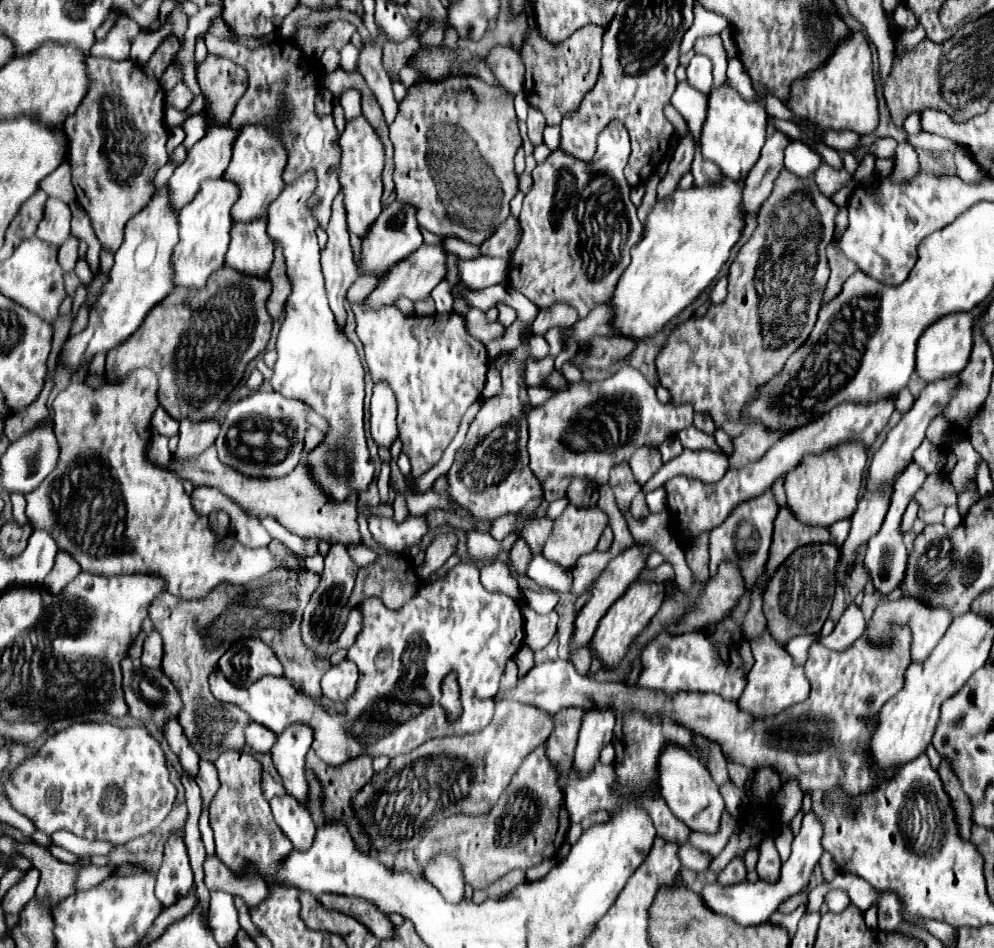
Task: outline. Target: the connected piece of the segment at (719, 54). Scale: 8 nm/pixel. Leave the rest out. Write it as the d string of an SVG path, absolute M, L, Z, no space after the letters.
M708 35L696 39L694 51L710 57L710 61L714 63L714 87L720 87L726 81L726 63L728 63L720 35Z

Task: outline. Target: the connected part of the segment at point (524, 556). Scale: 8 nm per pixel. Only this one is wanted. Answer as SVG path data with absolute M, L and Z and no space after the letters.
M520 537L520 539L512 545L512 549L510 549L510 563L512 563L512 567L514 567L514 571L516 571L518 575L526 575L526 567L528 567L528 563L530 563L530 557L532 557L532 551L530 551L528 543Z

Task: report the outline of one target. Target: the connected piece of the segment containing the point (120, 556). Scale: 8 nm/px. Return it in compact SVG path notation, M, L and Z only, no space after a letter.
M134 369L128 375L122 377L122 381L118 383L102 383L100 387L90 387L88 383L84 383L82 379L74 379L62 393L58 393L58 397L52 403L52 419L54 419L54 433L58 437L60 443L60 455L58 455L58 463L56 469L40 483L40 487L36 487L36 491L26 493L26 515L32 523L34 529L44 529L52 535L52 539L58 543L58 547L62 551L68 551L82 567L82 571L88 573L102 573L102 575L122 575L122 573L152 573L152 575L160 575L166 581L166 591L172 593L178 599L202 599L212 587L216 587L222 581L234 583L234 585L244 585L248 581L254 581L258 577L262 577L264 573L268 573L270 569L274 569L278 563L274 561L274 557L270 555L270 551L266 551L264 547L260 549L248 549L244 545L234 545L230 551L216 551L216 535L212 533L210 525L208 525L208 517L200 515L194 511L192 507L192 499L190 495L184 491L182 487L182 479L176 479L176 475L172 475L172 471L164 469L164 467L156 467L148 455L148 443L152 439L150 433L150 417L154 413L154 409L158 407L156 401L156 391L158 391L158 379L150 369Z

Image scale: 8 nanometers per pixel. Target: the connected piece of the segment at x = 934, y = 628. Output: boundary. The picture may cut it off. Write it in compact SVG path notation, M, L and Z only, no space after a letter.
M902 597L898 601L890 601L890 599L882 599L878 603L878 607L874 609L872 619L868 621L868 639L872 639L872 643L884 643L884 639L892 639L892 631L896 631L896 627L908 627L912 633L912 661L924 661L932 649L938 645L938 641L942 639L942 635L946 633L946 629L950 627L952 617L946 609L932 609L926 607L924 603L920 603L918 599L912 597Z

